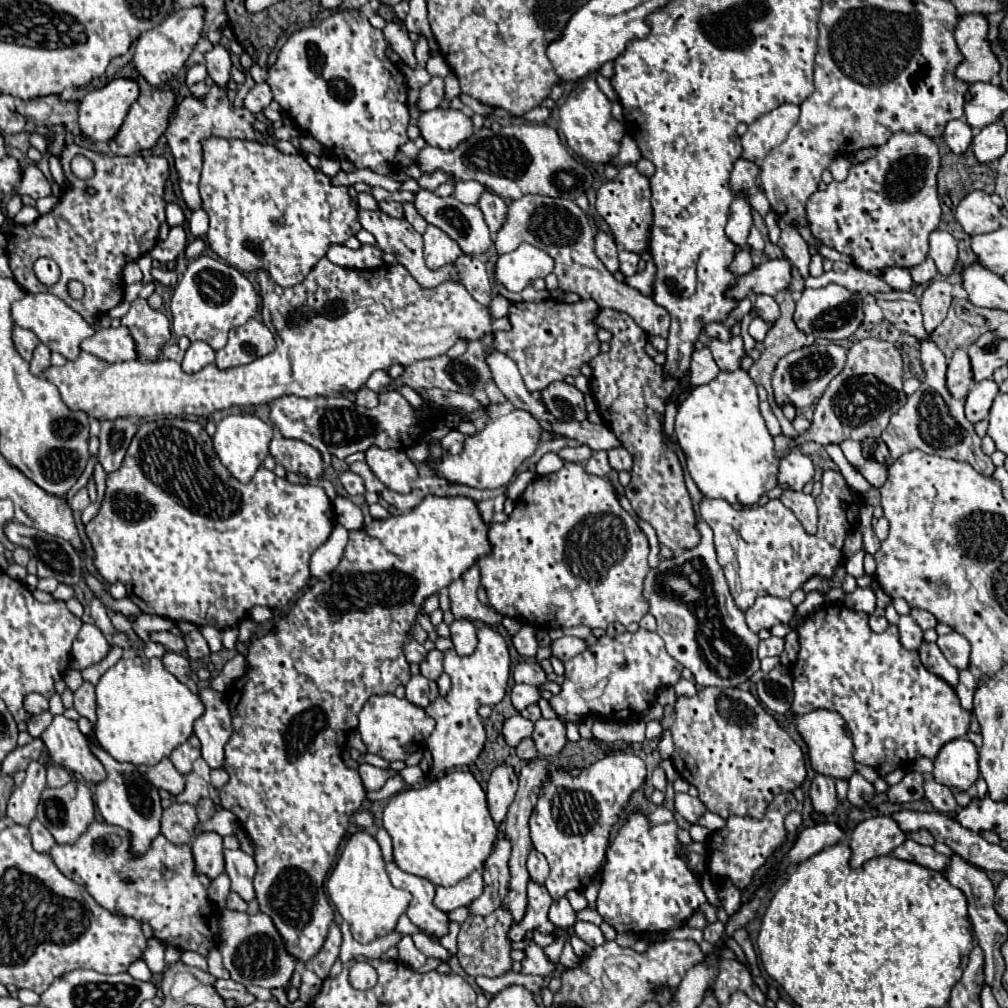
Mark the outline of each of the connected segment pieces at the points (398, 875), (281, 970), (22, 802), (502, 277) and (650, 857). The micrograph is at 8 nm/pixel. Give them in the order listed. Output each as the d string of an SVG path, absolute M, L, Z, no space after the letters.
M396 863L386 865L390 881L394 887L398 889L406 889L412 893L412 901L406 909L406 915L410 917L410 921L428 937L438 937L442 939L448 933L450 927L450 919L448 913L440 911L432 899L434 899L434 891L436 887L424 879L424 877L416 877L410 873L404 873L398 869Z
M224 909L220 913L220 951L224 967L230 971L232 981L242 985L260 985L266 989L286 987L292 977L296 959L286 953L286 947L268 915L238 913Z
M32 761L26 769L26 779L8 799L8 817L20 825L28 825L36 817L36 805L44 787L46 767L40 761Z
M522 243L516 251L498 257L494 277L496 283L504 285L508 291L520 293L522 289L530 287L534 279L552 273L552 269L554 261L550 259L548 253L530 243Z
M636 807L614 835L606 849L596 911L616 933L666 933L686 925L692 913L706 903L700 879L688 865L688 855L680 853L678 833L676 821L650 825L648 815Z

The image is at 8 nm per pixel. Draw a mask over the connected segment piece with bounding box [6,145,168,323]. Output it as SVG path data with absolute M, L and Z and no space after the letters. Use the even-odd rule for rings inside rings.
M68 145L62 151L60 161L70 187L52 213L40 215L30 225L14 225L10 229L6 255L10 259L14 277L18 283L22 283L26 293L52 293L78 311L84 319L96 323L98 313L110 311L122 299L122 267L148 253L158 239L158 229L166 221L166 203L162 195L168 179L168 161L156 155L100 155L78 145ZM76 155L84 155L94 163L92 179L78 179L72 173L70 163ZM86 187L94 187L96 195L86 195ZM40 257L56 261L62 271L58 283L52 287L42 285L32 271L36 259ZM70 279L80 281L86 289L80 301L68 295L66 285Z

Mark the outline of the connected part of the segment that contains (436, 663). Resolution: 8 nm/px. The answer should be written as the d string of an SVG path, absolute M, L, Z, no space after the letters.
M432 649L428 651L426 659L420 663L420 671L424 677L436 681L442 675L442 663L444 663L444 653L438 649Z

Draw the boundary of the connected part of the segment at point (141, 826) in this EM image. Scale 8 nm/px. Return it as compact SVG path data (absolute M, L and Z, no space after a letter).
M92 745L94 755L102 761L106 767L108 779L96 785L96 807L106 823L118 825L130 833L130 853L132 857L146 855L150 843L160 835L160 819L162 819L162 807L160 797L156 793L156 787L150 785L132 763L120 763L114 757L110 757L106 751Z

